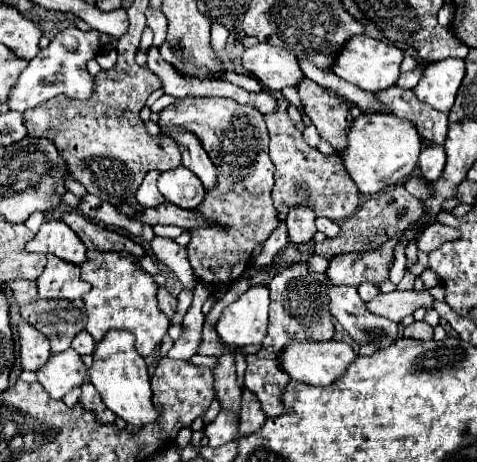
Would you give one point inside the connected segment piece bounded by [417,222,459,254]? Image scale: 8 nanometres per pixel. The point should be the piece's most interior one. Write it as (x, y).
(435, 234)

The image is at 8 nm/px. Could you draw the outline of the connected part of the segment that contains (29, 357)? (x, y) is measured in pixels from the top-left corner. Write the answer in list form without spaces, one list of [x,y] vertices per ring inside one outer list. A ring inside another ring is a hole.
[[[25,320],[19,322],[17,330],[19,330],[19,348],[21,348],[21,368],[39,370],[39,366],[43,366],[43,362],[47,362],[51,354],[47,338]]]

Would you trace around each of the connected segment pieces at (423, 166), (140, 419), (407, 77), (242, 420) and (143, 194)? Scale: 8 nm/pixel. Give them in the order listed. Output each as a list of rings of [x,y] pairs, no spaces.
[[[427,146],[419,156],[419,170],[427,180],[437,180],[445,168],[445,150],[443,146]]]
[[[111,330],[107,336],[103,336],[101,342],[95,344],[93,350],[93,366],[89,368],[91,384],[101,394],[101,400],[105,406],[119,418],[123,418],[127,424],[143,426],[147,422],[155,422],[159,416],[159,410],[153,406],[151,400],[151,386],[147,376],[147,362],[135,352],[135,338],[129,332]]]
[[[415,68],[413,72],[409,72],[409,74],[401,74],[399,76],[399,80],[395,82],[395,86],[399,86],[399,88],[407,88],[407,90],[413,90],[415,86],[417,86],[417,82],[419,82],[419,78],[421,78],[421,68]]]
[[[243,390],[241,398],[241,414],[239,414],[239,436],[257,432],[265,424],[265,414],[261,410],[261,404],[257,396],[251,390]]]
[[[157,170],[147,172],[145,178],[143,178],[143,182],[141,182],[141,186],[139,186],[139,190],[137,190],[137,194],[135,194],[135,196],[137,196],[137,202],[139,202],[143,208],[147,208],[147,206],[153,208],[153,206],[165,202],[165,200],[163,200],[163,194],[157,190],[157,184],[155,184],[157,176],[159,176]]]

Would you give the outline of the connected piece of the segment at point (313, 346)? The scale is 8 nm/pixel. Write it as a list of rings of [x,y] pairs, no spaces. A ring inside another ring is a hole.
[[[289,340],[287,346],[279,352],[279,366],[287,372],[293,380],[307,382],[311,386],[327,386],[335,382],[345,368],[355,360],[355,350],[339,340]]]

